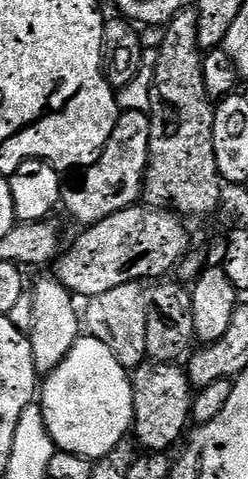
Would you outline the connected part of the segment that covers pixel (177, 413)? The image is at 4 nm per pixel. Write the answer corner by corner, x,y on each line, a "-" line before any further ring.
147,361
140,364
139,367
133,368
132,382
134,385
134,426
132,435
137,446
147,452
169,452
171,450
169,447
178,438
181,440
187,434
186,422
189,424
192,419
190,378
181,366
174,363

